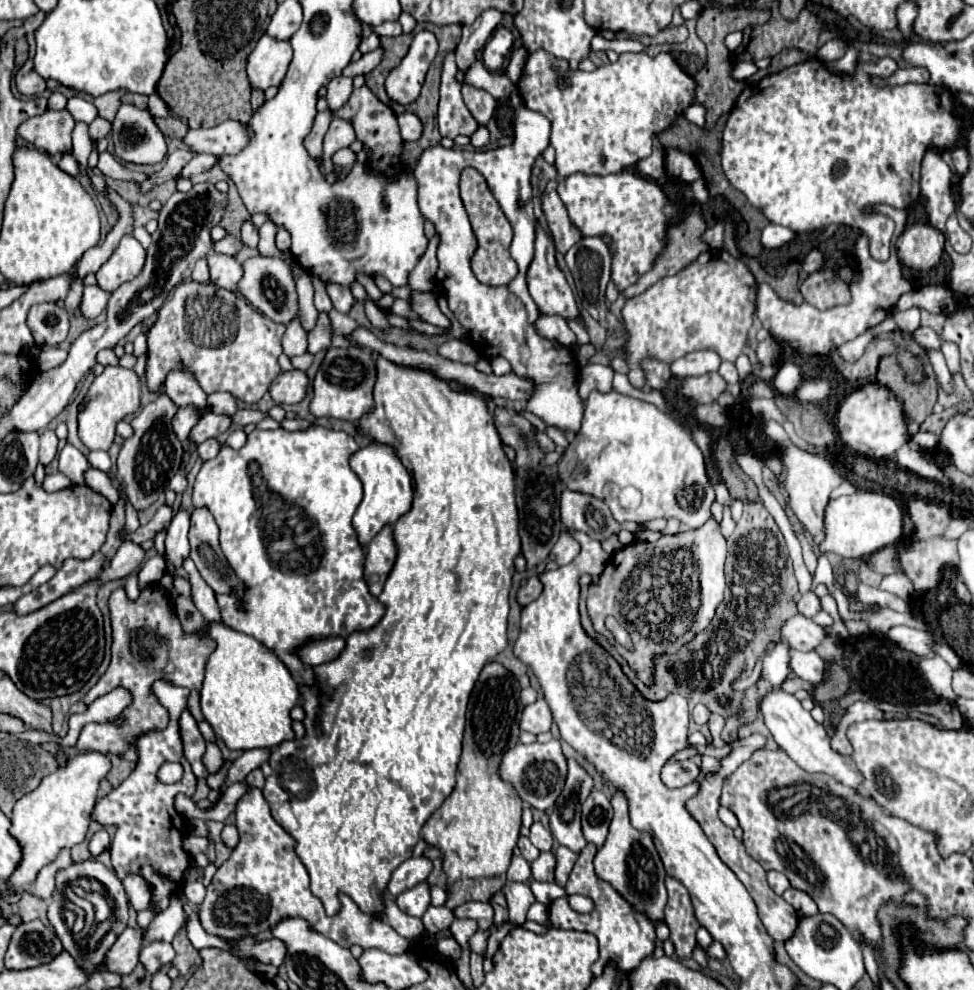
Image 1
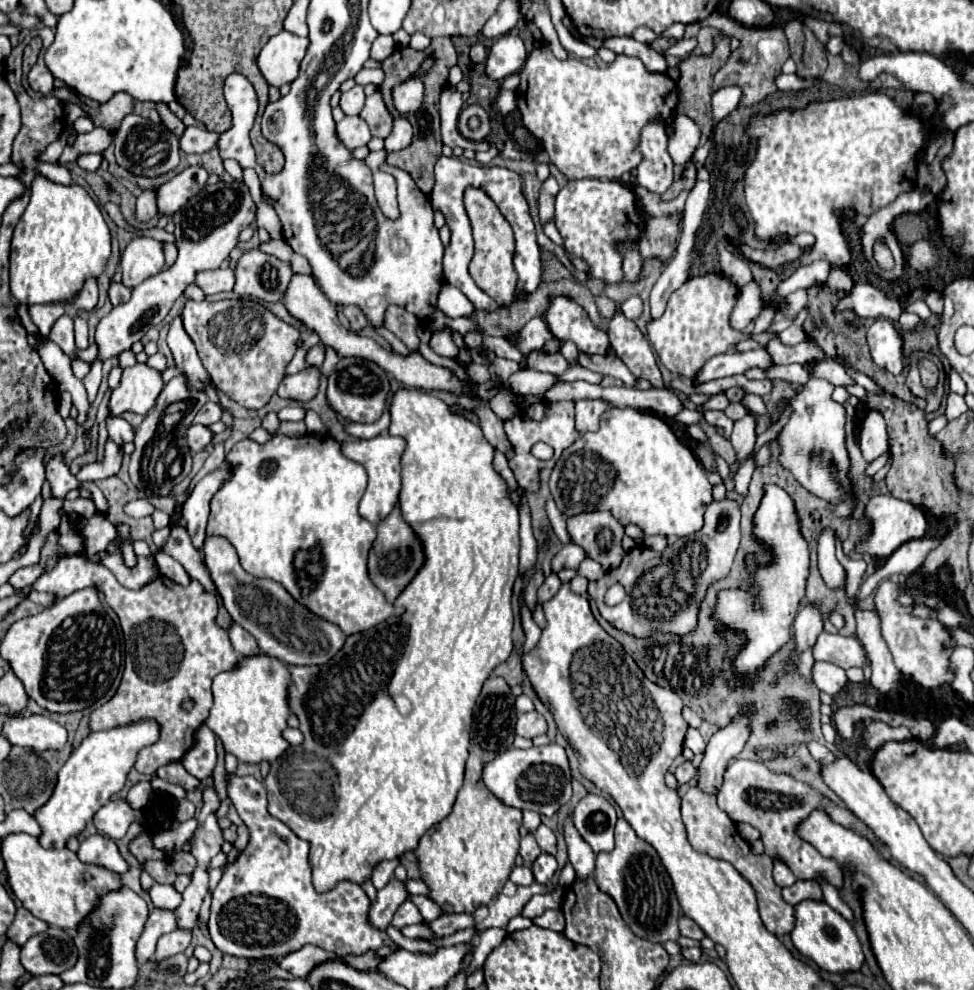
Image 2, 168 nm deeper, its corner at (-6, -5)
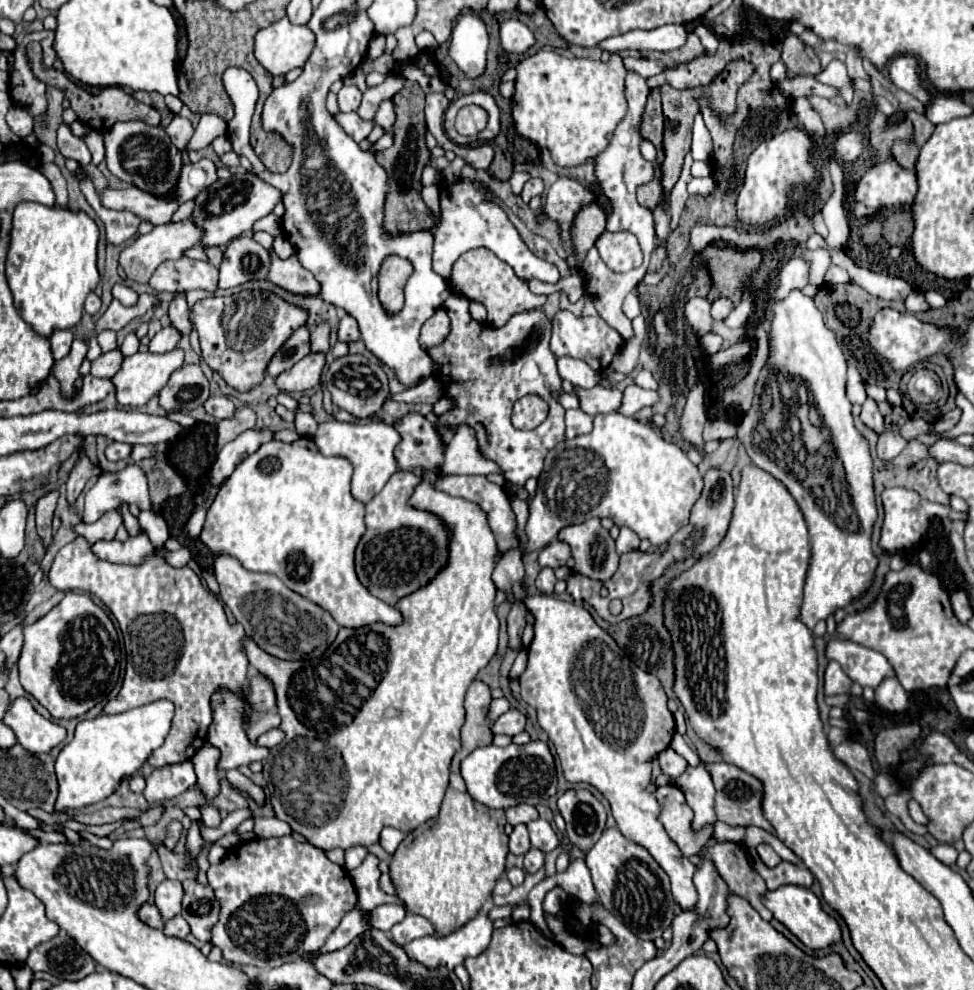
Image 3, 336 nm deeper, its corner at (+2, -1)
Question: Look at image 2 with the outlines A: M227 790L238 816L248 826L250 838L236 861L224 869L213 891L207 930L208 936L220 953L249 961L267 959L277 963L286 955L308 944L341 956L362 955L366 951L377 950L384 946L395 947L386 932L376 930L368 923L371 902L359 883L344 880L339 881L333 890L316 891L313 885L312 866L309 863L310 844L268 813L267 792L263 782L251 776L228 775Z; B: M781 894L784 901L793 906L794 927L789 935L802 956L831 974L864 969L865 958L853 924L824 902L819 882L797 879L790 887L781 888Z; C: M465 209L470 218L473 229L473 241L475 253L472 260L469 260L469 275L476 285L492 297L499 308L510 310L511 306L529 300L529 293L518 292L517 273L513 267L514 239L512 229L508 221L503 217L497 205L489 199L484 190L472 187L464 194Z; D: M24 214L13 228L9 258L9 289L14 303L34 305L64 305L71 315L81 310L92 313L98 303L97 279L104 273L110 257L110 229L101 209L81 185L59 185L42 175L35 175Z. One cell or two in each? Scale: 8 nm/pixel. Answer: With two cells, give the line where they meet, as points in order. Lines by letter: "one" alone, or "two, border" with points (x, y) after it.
A: one
B: two, border (823, 900), (803, 898), (793, 906)
C: one
D: two, border (96, 279), (90, 277), (83, 284), (78, 294), (66, 306)

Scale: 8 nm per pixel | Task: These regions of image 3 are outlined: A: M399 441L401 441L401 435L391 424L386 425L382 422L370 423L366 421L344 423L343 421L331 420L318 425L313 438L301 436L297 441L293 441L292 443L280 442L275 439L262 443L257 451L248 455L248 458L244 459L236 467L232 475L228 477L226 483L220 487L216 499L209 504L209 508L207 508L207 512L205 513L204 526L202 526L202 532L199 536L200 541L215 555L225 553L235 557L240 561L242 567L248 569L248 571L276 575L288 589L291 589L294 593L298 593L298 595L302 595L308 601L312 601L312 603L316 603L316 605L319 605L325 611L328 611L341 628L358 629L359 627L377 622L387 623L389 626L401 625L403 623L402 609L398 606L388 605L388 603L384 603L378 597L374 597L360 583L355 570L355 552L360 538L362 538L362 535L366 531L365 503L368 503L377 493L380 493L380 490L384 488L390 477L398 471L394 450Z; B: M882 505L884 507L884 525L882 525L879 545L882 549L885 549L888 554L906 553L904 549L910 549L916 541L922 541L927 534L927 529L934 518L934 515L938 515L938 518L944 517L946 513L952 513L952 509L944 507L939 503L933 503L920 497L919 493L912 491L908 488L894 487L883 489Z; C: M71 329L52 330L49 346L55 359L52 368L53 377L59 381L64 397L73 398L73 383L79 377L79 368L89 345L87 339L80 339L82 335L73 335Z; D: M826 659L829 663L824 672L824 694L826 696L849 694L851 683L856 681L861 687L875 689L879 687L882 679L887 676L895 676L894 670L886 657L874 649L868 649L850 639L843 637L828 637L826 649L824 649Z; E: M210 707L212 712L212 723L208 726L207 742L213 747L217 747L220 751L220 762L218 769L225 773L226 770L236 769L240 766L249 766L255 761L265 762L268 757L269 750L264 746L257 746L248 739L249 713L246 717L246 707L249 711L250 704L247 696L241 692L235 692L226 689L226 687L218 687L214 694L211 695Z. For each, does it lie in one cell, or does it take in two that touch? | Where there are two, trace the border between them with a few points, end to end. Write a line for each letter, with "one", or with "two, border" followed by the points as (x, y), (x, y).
A: two, border (313, 438), (324, 455), (340, 455), (349, 460), (352, 465), (350, 493), (364, 504)
B: one
C: two, border (75, 336), (70, 343), (69, 351), (62, 358), (55, 361)
D: two, border (829, 660), (833, 659), (843, 672), (853, 680)
E: one

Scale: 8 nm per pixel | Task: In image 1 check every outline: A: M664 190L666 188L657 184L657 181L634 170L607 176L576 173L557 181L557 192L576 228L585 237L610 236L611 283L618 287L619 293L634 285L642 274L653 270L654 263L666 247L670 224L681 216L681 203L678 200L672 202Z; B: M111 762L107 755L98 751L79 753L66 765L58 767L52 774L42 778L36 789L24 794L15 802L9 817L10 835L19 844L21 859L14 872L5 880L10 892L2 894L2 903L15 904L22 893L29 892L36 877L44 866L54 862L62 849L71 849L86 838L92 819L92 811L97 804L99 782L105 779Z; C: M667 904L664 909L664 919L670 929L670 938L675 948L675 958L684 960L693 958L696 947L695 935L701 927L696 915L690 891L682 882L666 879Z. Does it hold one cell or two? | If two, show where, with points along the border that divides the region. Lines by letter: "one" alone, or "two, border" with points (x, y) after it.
A: one
B: one
C: one

